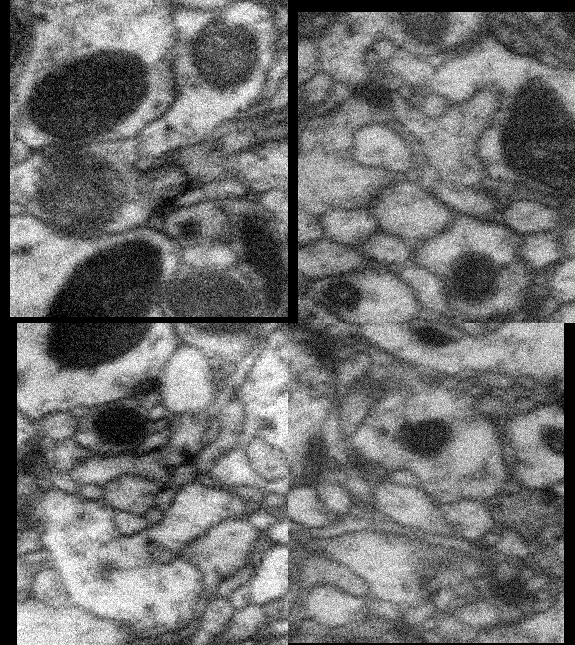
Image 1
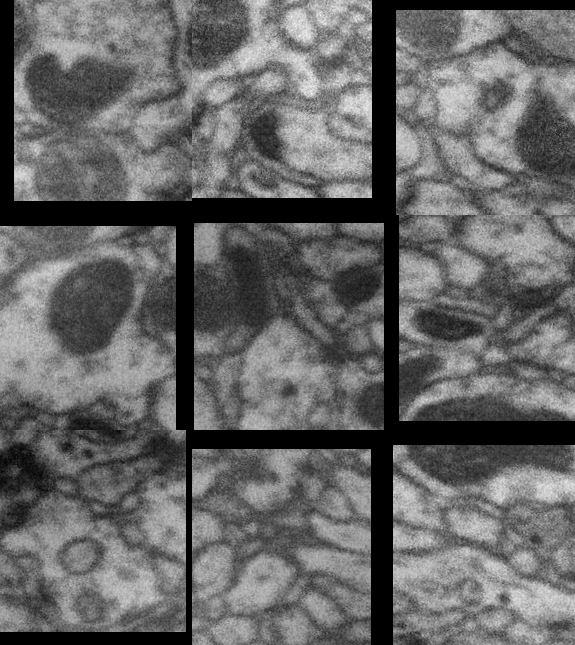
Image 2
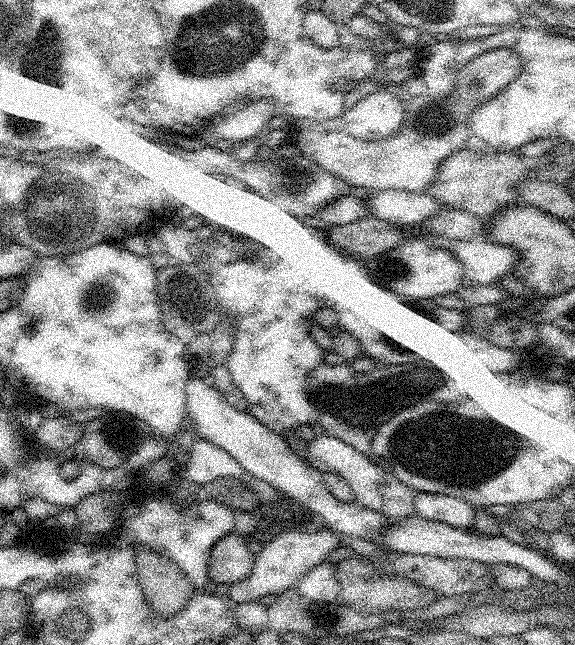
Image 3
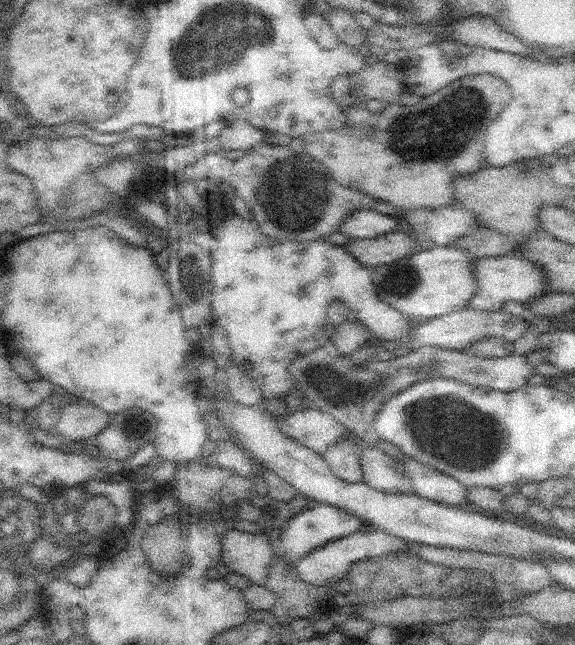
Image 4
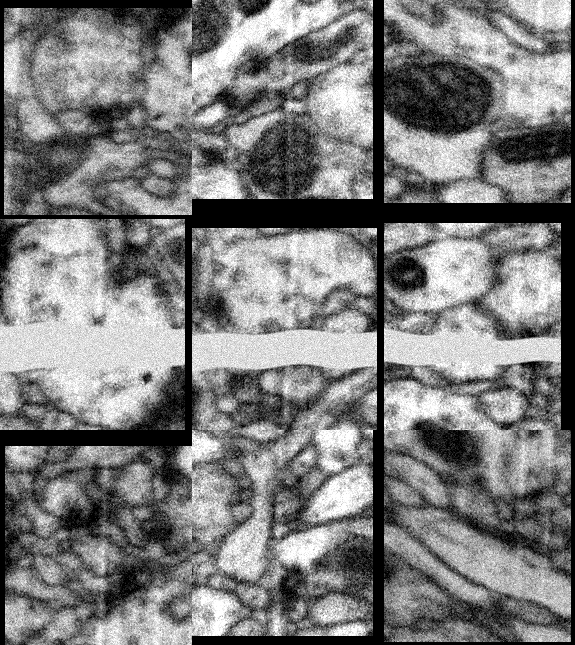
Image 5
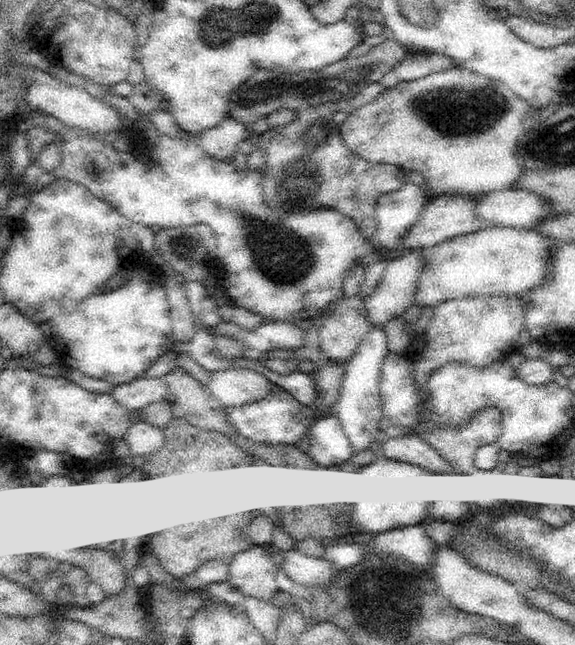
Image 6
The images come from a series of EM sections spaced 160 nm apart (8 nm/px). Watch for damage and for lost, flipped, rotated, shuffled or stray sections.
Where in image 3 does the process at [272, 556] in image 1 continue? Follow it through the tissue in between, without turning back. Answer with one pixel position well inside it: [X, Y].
[287, 559]

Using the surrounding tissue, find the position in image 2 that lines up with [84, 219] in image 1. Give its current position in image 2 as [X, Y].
[58, 235]

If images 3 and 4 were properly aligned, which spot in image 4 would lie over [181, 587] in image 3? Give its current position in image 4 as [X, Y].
[187, 577]

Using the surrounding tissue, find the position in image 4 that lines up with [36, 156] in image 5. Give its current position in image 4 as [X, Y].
[29, 161]

